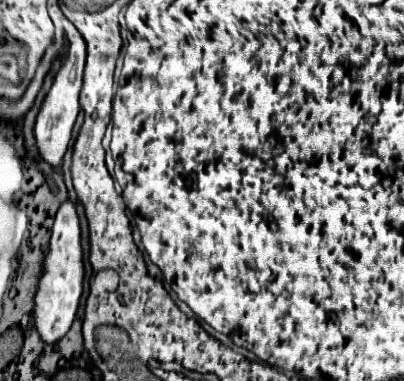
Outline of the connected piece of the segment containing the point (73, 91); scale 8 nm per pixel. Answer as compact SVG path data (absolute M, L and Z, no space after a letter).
M62 18L62 28L64 28L64 36L68 40L67 55L62 62L62 66L58 71L54 82L46 95L40 112L36 118L36 144L40 150L40 156L50 162L54 168L62 162L70 136L72 136L72 126L76 122L76 116L80 112L80 104L78 104L78 96L80 96L80 88L82 88L82 74L84 74L84 64L86 64L86 50L84 50L84 38L80 38L80 32L74 28L74 24L68 18Z

